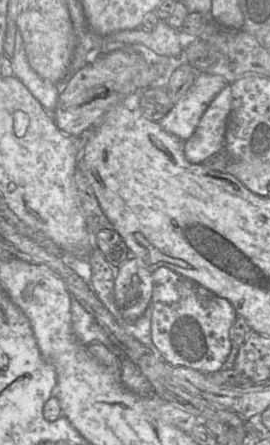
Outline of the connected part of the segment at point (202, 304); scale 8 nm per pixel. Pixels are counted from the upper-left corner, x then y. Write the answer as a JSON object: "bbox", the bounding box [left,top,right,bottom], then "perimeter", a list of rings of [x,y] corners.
{"bbox":[152,267,238,374],"perimeter":[[[167,267],[156,269],[152,273],[152,279],[152,342],[162,358],[171,366],[187,367],[205,374],[213,374],[221,370],[232,348],[230,330],[238,317],[233,305]]]}

